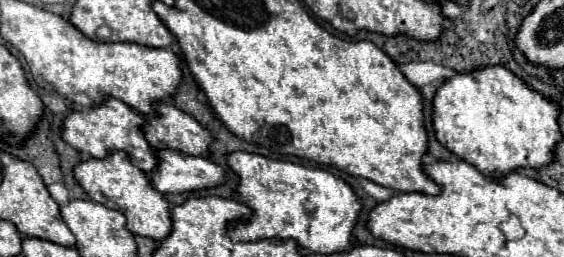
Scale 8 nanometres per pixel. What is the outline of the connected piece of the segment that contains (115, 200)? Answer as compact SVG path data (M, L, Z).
M124 151L110 153L106 159L82 161L74 169L74 175L92 201L120 211L126 217L126 227L134 235L162 241L172 233L170 203L166 201L166 197L160 191L154 189L150 177L142 169L138 169L130 161L130 155L126 155Z

